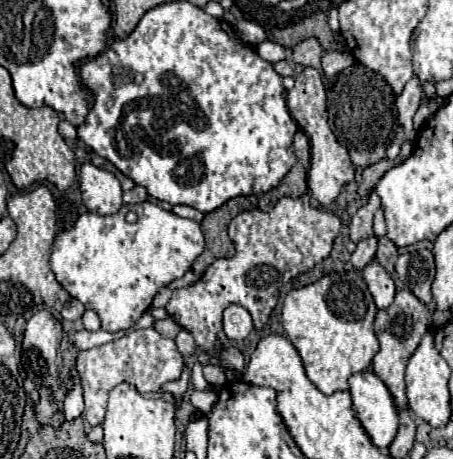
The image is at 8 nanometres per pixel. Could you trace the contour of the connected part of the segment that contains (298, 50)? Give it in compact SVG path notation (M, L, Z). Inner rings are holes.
M305 39L293 49L293 61L303 65L303 67L315 67L321 71L321 55L323 47L319 45L317 39Z

